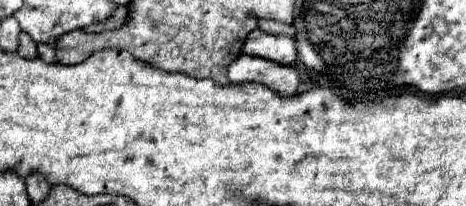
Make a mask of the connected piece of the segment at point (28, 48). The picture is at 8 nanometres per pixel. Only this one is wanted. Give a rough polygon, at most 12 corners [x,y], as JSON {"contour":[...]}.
{"contour":[[27,33],[19,35],[17,53],[33,59],[38,56],[37,43]]}

